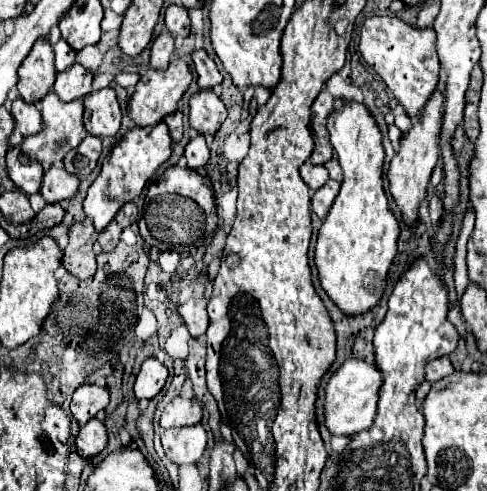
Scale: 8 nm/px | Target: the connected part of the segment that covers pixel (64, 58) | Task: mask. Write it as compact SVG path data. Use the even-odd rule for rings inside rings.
M59 39L53 45L53 51L55 51L55 67L57 67L57 71L65 71L67 67L71 67L75 63L77 51L71 45L67 45L65 39Z

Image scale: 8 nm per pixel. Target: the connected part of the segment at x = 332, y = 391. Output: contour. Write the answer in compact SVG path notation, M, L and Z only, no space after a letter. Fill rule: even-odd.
M351 359L345 361L333 377L327 381L325 387L325 403L323 403L323 413L325 413L325 425L331 431L331 435L355 435L359 431L365 431L373 425L375 411L377 411L377 389L381 387L381 373L375 367L375 363Z

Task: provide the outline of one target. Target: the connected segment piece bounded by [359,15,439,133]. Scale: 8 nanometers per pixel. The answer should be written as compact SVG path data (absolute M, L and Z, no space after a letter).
M393 15L385 17L369 17L361 29L359 51L369 67L373 67L381 79L387 83L397 101L405 107L405 111L397 111L395 125L401 133L407 133L411 127L411 119L419 117L433 91L439 85L439 59L435 53L435 31L433 29L417 29L403 19Z

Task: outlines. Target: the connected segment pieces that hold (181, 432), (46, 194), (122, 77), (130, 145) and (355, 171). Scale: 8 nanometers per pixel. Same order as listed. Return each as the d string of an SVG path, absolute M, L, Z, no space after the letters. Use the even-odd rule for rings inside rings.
M201 425L167 429L161 433L165 455L175 463L197 463L207 445L207 431Z
M51 167L45 175L43 175L43 185L41 185L41 195L47 203L59 203L63 199L69 199L77 193L79 187L79 179L71 173L67 173L65 169L59 167Z
M119 73L119 75L115 77L115 81L117 81L121 87L125 87L125 89L133 89L133 87L137 85L137 81L139 81L139 73Z
M161 121L153 127L133 127L127 131L127 135L121 139L121 143L111 151L111 155L103 161L99 177L91 183L89 193L83 201L83 209L87 217L93 221L95 231L103 231L111 219L117 215L117 211L123 207L125 201L133 201L141 195L145 183L149 177L165 163L171 155L171 137L167 125Z
M347 99L341 109L335 109L327 123L331 145L337 153L339 165L343 169L343 183L341 191L329 209L323 227L319 229L317 245L315 245L315 265L319 269L321 287L329 293L329 297L349 315L365 313L383 295L385 289L385 277L391 267L391 261L397 253L397 237L399 237L399 223L393 217L385 191L383 191L383 161L385 161L385 149L381 145L381 131L367 109L365 103L359 103L355 99Z

